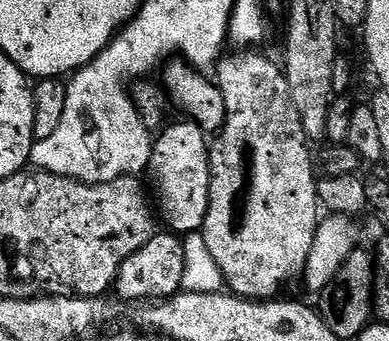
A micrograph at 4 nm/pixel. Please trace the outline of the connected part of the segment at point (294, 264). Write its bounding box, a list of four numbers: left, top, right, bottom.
[203,50,319,300]

